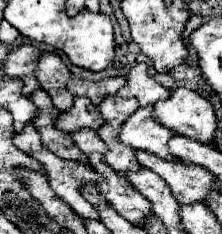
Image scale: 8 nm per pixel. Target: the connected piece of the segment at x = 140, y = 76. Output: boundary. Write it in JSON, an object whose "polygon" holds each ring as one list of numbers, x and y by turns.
{"polygon":[[139,63,139,65,131,67,131,71,125,79,127,79,125,87,121,87,117,91,117,95,121,95,121,97,137,97,137,101,141,105,153,105,153,103,169,97,169,89,155,83,147,75,147,65,145,63]]}

